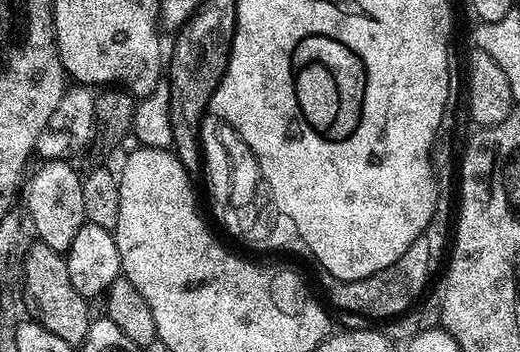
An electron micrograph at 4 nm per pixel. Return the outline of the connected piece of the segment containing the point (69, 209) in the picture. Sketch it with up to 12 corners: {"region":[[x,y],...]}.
{"region":[[47,160],[24,184],[33,235],[65,254],[87,223],[82,176]]}

